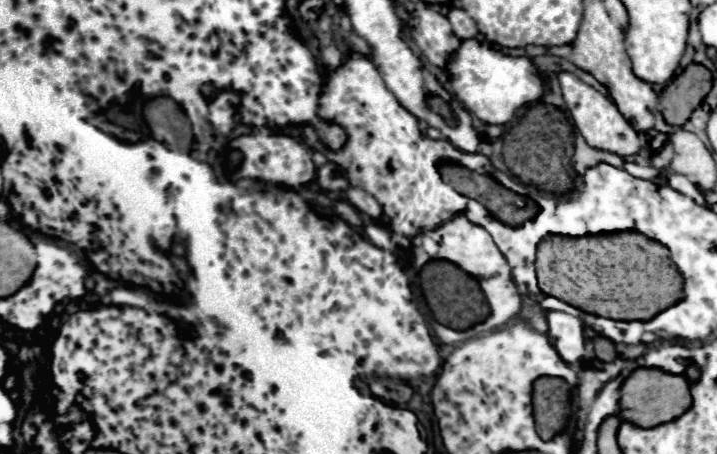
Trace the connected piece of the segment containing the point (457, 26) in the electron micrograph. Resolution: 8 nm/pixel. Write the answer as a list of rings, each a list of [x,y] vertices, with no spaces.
[[[453,8],[449,10],[447,14],[455,34],[461,38],[461,40],[467,40],[467,38],[475,38],[477,36],[477,26],[475,26],[475,20],[461,8]]]

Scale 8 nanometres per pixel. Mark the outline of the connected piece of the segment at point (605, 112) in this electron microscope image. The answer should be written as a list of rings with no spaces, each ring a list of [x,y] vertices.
[[[561,72],[559,74],[559,84],[562,95],[569,111],[569,115],[575,122],[575,128],[581,132],[581,136],[585,138],[585,142],[591,148],[597,150],[605,150],[605,152],[613,152],[617,156],[633,156],[639,152],[641,144],[637,138],[637,132],[631,128],[631,124],[619,114],[617,106],[603,96],[601,92],[597,92],[595,88],[587,86],[585,82],[581,82],[575,74],[571,72]]]

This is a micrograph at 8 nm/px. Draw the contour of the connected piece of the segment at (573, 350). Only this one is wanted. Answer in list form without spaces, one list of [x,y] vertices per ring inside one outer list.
[[[549,312],[549,340],[559,352],[559,356],[567,362],[579,362],[585,354],[585,324],[579,318],[565,312]]]

